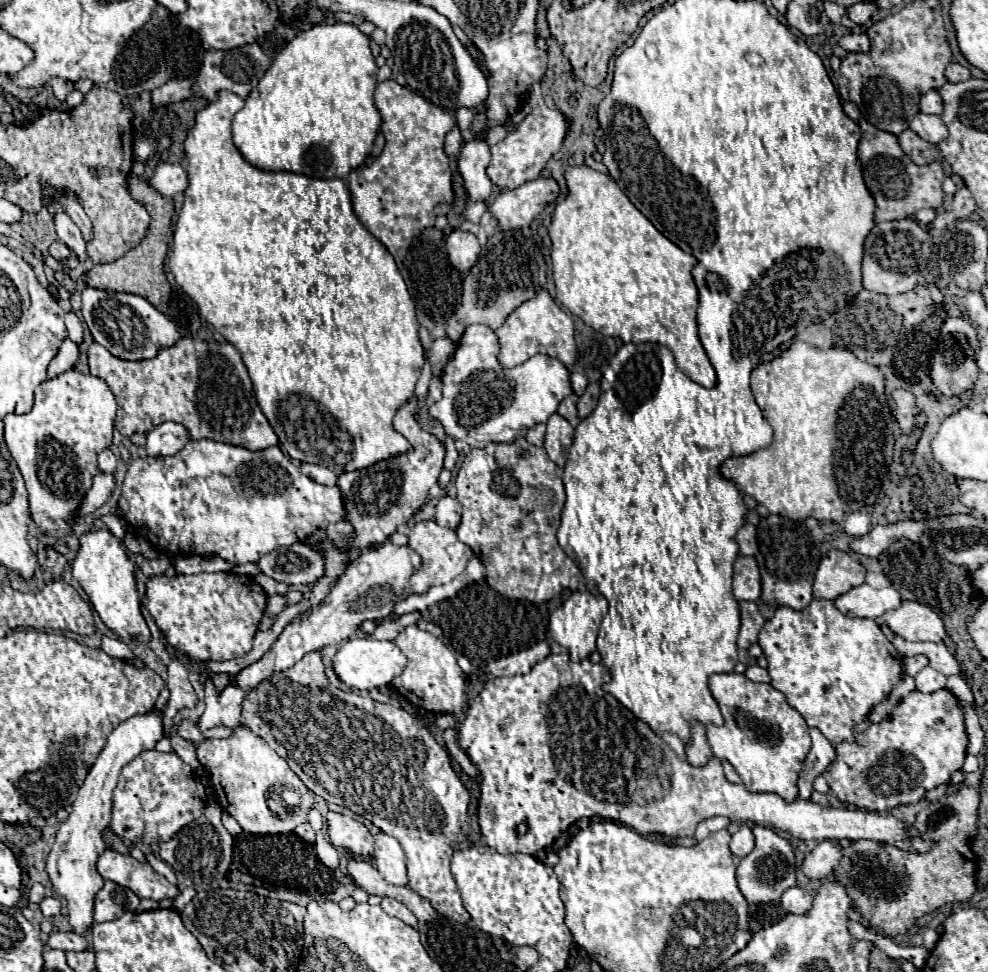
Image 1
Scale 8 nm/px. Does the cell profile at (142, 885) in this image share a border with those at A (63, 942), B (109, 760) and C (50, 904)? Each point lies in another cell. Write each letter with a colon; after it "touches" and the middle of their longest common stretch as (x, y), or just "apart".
A: apart
B: touches (96, 865)
C: apart

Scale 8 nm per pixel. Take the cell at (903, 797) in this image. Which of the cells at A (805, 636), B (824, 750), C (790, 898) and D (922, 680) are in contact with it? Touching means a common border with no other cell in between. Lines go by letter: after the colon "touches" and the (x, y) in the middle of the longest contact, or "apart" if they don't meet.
A: touches (848, 741)
B: touches (831, 762)
C: apart
D: touches (929, 693)

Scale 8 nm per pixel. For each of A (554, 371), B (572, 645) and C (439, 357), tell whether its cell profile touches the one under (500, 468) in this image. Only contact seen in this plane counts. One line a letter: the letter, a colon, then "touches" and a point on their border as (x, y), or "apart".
A: touches (497, 442)
B: touches (578, 590)
C: apart

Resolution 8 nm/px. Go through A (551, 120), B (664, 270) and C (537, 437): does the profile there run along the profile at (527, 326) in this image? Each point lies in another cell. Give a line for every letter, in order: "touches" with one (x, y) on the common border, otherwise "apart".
A: apart
B: touches (564, 308)
C: apart

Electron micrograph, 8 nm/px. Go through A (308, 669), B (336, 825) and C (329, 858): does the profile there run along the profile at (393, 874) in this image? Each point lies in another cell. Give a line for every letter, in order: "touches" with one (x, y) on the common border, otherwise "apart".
A: touches (403, 851)
B: touches (372, 845)
C: apart

